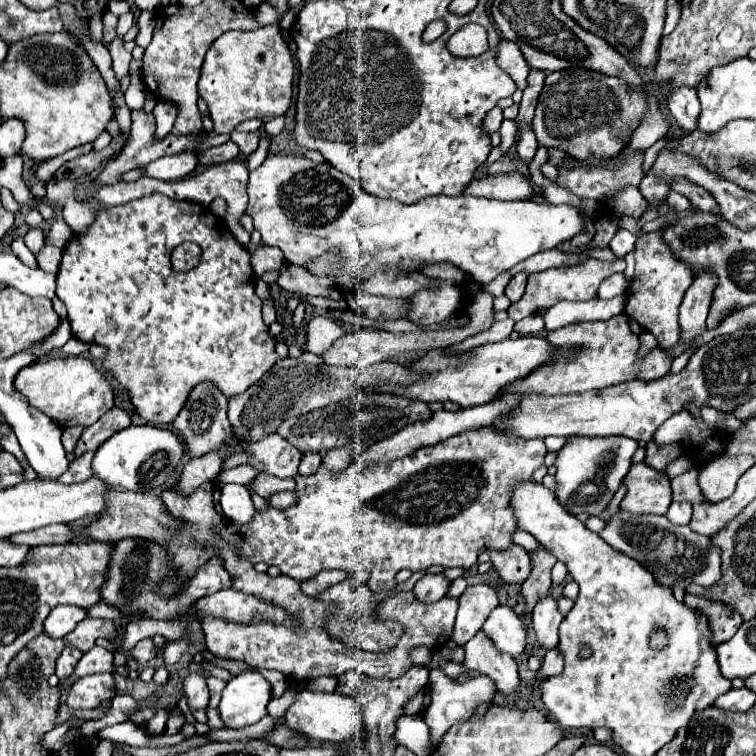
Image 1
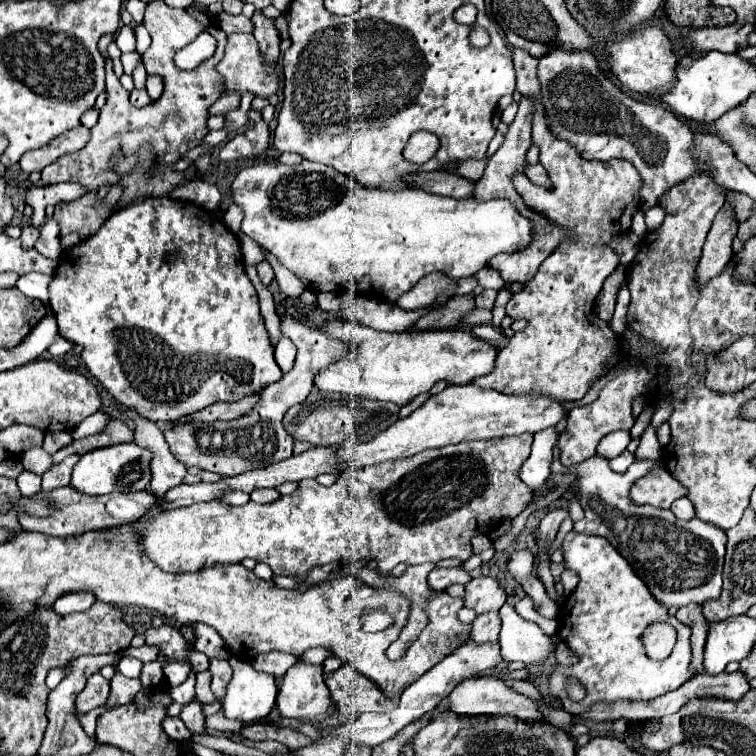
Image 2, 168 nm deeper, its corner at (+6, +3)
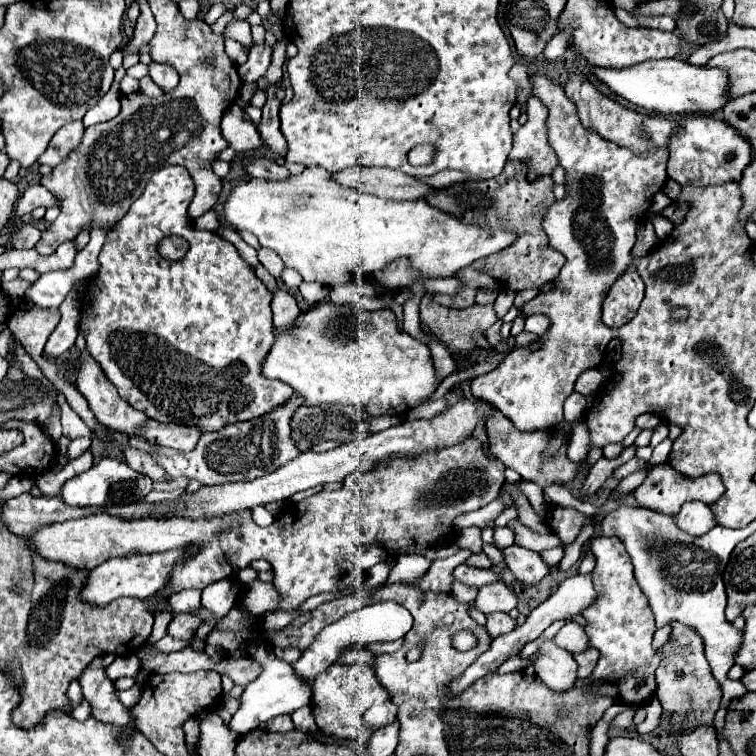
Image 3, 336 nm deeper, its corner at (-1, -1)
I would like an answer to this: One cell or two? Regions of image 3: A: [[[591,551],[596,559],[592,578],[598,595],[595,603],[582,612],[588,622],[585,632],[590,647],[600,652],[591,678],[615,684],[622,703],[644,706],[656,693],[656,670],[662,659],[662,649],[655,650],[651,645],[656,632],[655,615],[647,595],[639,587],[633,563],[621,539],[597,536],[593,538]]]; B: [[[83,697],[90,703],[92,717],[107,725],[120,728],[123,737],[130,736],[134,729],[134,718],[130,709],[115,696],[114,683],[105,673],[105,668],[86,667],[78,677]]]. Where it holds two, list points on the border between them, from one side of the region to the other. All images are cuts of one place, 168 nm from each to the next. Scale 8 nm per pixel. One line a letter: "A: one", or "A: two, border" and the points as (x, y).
A: one
B: one

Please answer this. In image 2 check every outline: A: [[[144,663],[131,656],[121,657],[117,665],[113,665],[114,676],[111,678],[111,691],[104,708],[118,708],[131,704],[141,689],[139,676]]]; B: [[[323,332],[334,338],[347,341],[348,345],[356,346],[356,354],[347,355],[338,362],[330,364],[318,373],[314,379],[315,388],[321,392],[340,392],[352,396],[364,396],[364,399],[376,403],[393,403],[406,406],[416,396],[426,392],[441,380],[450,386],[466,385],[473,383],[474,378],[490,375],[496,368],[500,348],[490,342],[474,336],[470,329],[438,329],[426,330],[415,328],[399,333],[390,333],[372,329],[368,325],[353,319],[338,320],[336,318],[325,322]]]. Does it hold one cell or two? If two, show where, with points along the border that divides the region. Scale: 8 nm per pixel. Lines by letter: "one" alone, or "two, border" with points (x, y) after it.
A: two, border (117, 664), (117, 667), (126, 676), (138, 679)
B: one

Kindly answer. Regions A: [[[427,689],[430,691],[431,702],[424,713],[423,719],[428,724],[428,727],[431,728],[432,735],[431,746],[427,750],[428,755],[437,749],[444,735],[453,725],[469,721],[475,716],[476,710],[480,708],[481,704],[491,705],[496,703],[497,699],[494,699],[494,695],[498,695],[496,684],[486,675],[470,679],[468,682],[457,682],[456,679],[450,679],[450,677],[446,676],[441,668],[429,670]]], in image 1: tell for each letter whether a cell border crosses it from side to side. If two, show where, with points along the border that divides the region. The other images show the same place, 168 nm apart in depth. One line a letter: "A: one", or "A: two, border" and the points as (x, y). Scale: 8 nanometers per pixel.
A: one

